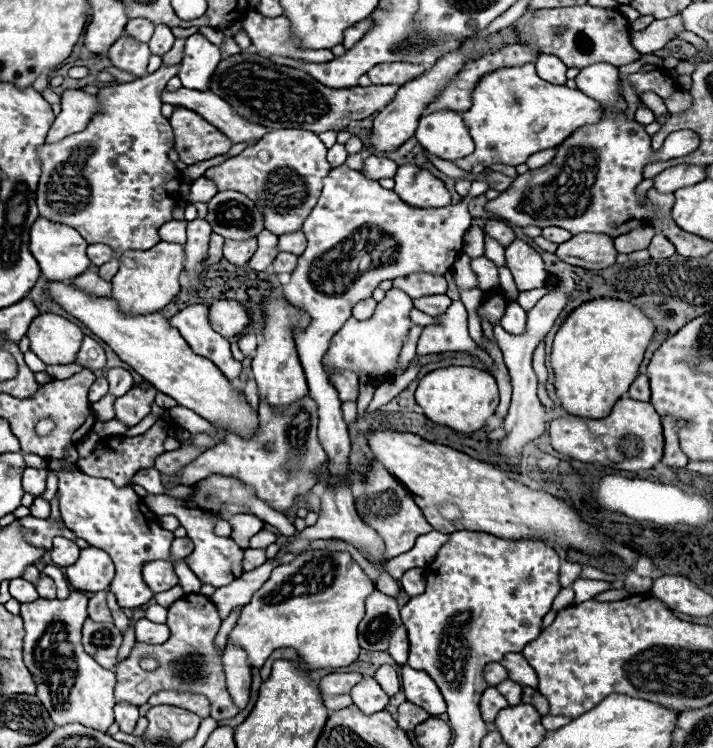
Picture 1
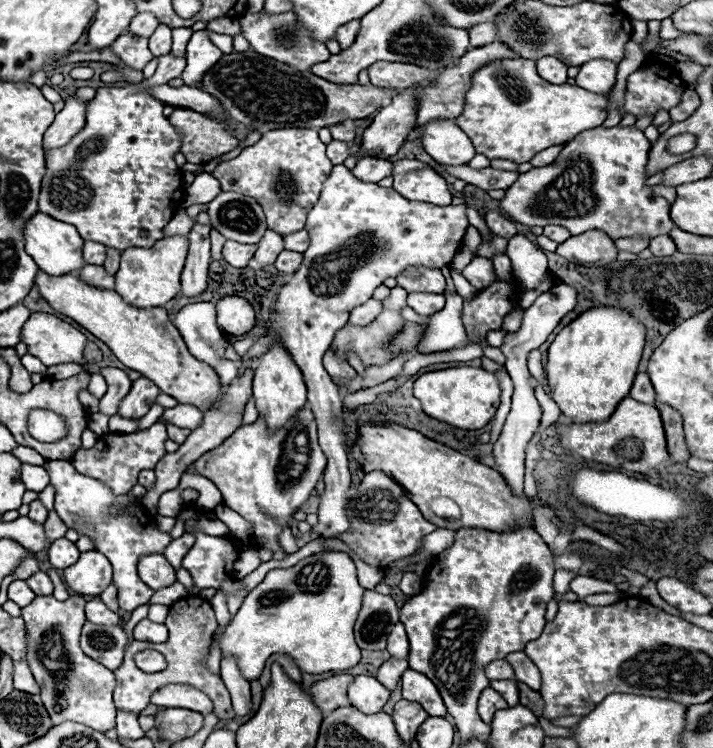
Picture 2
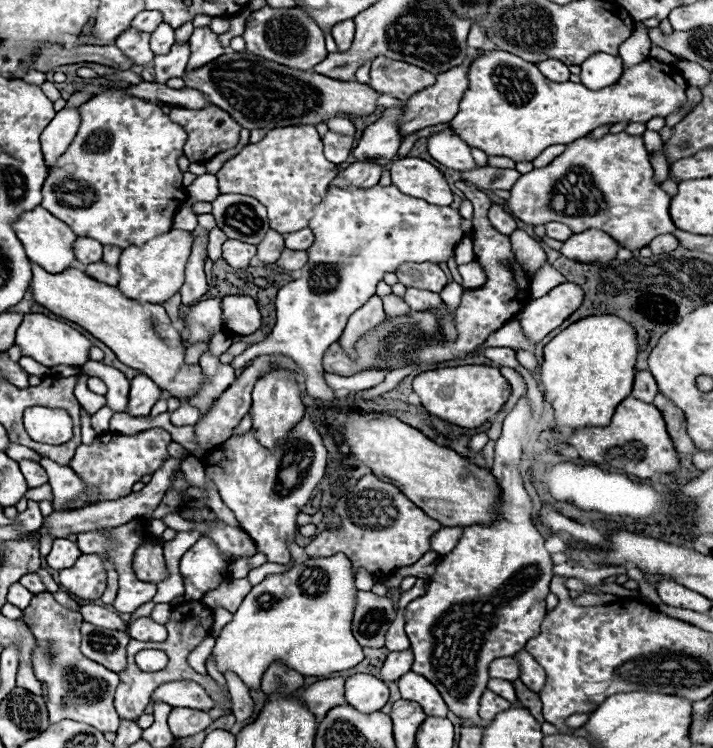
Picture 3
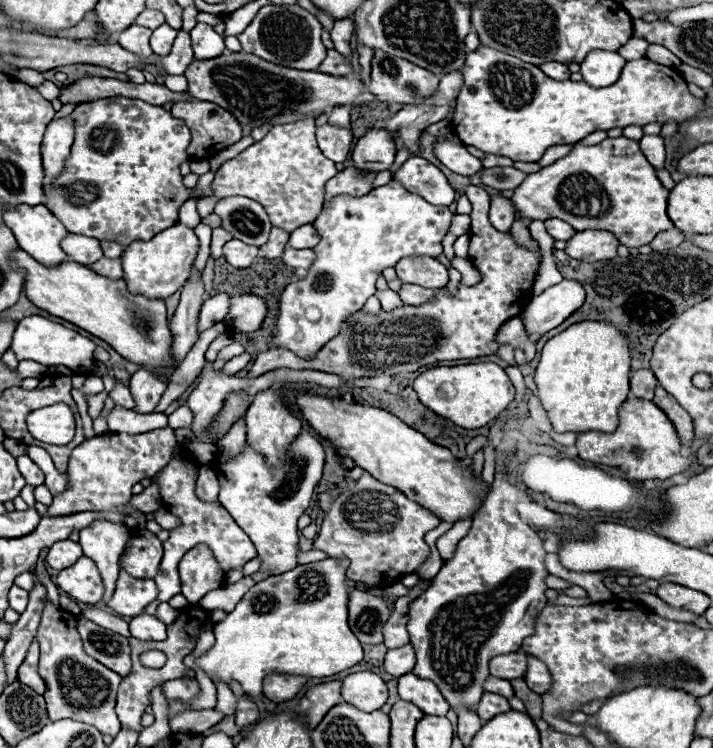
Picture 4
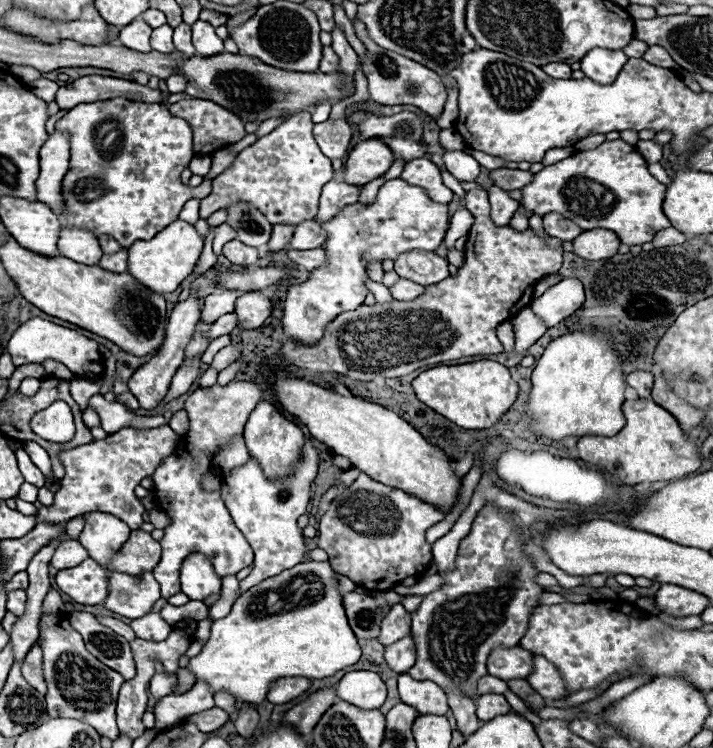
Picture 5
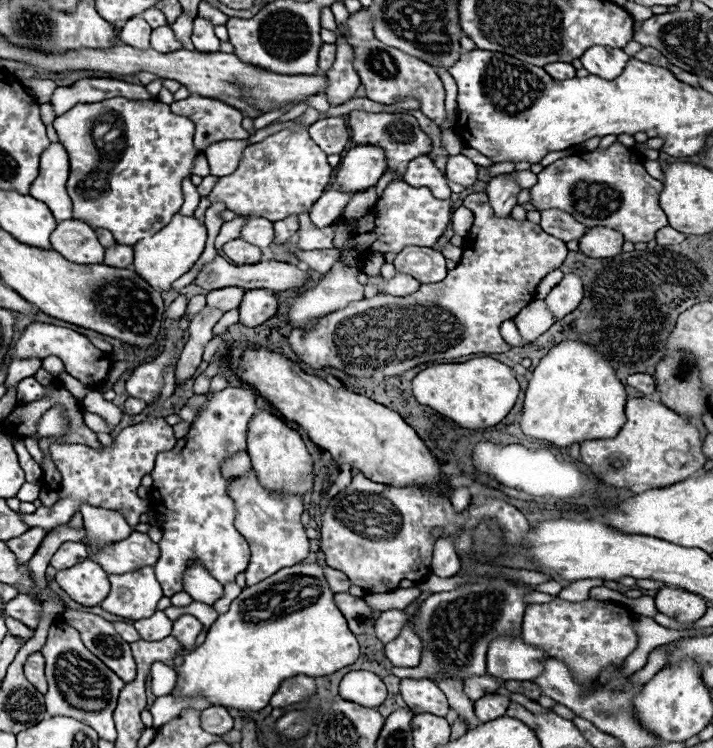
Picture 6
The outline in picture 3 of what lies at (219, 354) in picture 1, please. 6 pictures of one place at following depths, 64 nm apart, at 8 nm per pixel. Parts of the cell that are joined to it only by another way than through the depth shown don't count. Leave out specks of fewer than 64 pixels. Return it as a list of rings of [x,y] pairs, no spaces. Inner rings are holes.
[[[222,298],[202,300],[192,306],[184,318],[190,332],[190,344],[198,344],[222,330]],[[204,352],[200,356],[200,366],[206,376],[206,382],[200,386],[200,390],[188,402],[190,402],[190,406],[198,408],[200,414],[204,416],[214,406],[214,402],[220,398],[220,394],[236,382],[236,374],[230,364],[220,364],[218,358],[210,356],[210,352]]]

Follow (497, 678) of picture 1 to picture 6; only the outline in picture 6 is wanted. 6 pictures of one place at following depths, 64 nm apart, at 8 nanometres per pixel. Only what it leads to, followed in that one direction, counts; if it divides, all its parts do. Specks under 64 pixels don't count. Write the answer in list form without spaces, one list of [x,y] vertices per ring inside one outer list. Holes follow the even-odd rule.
[[[512,634],[512,636],[498,636],[490,642],[488,646],[488,654],[486,654],[486,668],[490,676],[502,678],[502,680],[534,680],[542,674],[542,664],[544,660],[548,660],[550,656],[536,648],[536,646],[528,646],[522,640],[522,634]]]

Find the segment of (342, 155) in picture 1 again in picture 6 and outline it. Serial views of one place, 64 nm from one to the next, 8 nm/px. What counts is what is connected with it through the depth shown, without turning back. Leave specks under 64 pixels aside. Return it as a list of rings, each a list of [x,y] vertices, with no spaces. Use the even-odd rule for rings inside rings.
[[[324,118],[308,128],[312,140],[326,154],[340,154],[348,144],[348,128],[342,118]]]

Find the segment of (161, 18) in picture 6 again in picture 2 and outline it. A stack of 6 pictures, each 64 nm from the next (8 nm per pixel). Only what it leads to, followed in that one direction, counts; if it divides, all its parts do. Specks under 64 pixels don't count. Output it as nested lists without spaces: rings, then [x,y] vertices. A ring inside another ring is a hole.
[[[136,14],[134,18],[132,18],[132,22],[130,22],[130,32],[136,32],[138,36],[146,36],[146,38],[150,38],[152,36],[152,30],[156,30],[156,26],[158,26],[160,22],[158,22],[158,18],[156,16],[152,16],[152,14]]]

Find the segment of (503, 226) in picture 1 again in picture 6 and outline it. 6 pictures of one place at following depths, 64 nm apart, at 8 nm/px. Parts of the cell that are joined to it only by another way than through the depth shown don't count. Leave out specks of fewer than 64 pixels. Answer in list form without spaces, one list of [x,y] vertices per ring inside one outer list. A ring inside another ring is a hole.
[[[500,174],[496,178],[492,178],[488,182],[488,188],[486,188],[486,194],[490,198],[490,204],[496,212],[496,216],[504,218],[512,212],[512,208],[518,204],[516,196],[520,192],[520,184],[512,178],[512,174]]]

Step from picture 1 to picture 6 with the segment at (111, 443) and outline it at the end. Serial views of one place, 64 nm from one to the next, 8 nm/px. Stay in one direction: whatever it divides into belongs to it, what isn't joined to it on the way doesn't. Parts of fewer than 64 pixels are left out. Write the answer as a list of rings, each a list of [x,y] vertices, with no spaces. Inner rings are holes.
[[[156,410],[146,416],[140,424],[124,428],[116,438],[112,448],[102,448],[96,452],[90,446],[82,444],[50,444],[50,458],[56,464],[56,468],[62,474],[62,486],[60,486],[60,498],[58,502],[50,508],[38,508],[34,514],[20,514],[22,522],[28,528],[44,528],[52,530],[60,524],[70,522],[72,514],[80,508],[82,502],[98,506],[98,508],[108,508],[108,510],[118,510],[126,516],[130,526],[138,524],[138,516],[146,514],[148,502],[138,498],[136,488],[140,486],[142,476],[152,474],[154,470],[154,460],[158,452],[170,450],[176,444],[172,426],[166,424],[166,418],[160,416]]]

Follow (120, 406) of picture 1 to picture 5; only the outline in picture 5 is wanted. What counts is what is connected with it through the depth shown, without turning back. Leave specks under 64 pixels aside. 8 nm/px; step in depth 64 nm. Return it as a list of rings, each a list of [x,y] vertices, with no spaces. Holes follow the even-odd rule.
[[[190,296],[188,300],[180,302],[180,304],[172,310],[172,314],[170,314],[170,318],[168,318],[168,326],[166,326],[166,336],[164,336],[162,348],[158,350],[158,354],[156,354],[150,362],[142,364],[142,366],[132,374],[132,378],[128,380],[128,388],[130,388],[130,392],[140,400],[140,406],[142,406],[142,408],[146,408],[146,410],[156,408],[158,402],[166,396],[168,386],[170,386],[170,380],[172,380],[174,372],[180,368],[180,364],[182,364],[182,360],[184,360],[184,348],[186,348],[188,340],[192,338],[192,332],[194,332],[194,326],[196,326],[198,320],[200,320],[198,296]]]

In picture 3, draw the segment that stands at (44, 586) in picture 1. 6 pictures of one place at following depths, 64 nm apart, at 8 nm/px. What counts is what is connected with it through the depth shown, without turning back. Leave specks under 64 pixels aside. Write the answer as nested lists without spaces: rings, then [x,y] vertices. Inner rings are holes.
[[[34,572],[34,574],[26,574],[26,576],[22,576],[20,578],[20,584],[26,588],[26,590],[30,590],[32,594],[40,594],[40,592],[46,592],[46,588],[44,588],[44,584],[40,582],[40,576]]]

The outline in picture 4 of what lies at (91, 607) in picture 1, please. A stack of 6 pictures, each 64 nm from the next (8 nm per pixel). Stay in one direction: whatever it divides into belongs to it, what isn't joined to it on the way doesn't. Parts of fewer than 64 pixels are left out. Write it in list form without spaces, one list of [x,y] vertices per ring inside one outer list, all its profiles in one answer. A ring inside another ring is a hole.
[[[88,610],[84,612],[86,618],[90,618],[92,622],[96,622],[98,626],[102,628],[108,628],[108,630],[114,630],[126,638],[130,638],[130,630],[128,630],[128,622],[124,622],[122,618],[114,616],[114,614],[108,614],[108,612],[102,612],[102,610]]]

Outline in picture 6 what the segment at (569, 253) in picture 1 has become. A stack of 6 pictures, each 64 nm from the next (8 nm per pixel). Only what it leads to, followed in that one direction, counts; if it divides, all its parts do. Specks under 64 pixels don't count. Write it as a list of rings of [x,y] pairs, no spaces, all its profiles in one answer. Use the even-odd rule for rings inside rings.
[[[594,226],[580,240],[580,252],[588,258],[612,258],[622,252],[624,238],[618,230]]]

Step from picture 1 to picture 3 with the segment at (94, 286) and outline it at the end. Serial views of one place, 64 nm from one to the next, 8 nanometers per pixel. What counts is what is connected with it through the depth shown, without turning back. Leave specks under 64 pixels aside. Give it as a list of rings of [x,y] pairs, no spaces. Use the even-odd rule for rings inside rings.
[[[96,262],[96,264],[88,264],[86,268],[86,274],[90,274],[92,278],[100,280],[100,282],[106,282],[110,286],[116,286],[120,282],[120,272],[118,272],[118,266],[110,266],[106,262]]]

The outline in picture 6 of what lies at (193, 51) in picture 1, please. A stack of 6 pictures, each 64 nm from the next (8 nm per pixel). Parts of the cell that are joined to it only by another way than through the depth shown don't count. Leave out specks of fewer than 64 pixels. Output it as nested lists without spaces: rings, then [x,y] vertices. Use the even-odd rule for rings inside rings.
[[[196,18],[194,20],[194,34],[192,42],[196,50],[200,52],[218,52],[220,50],[220,40],[214,34],[214,24],[208,18]]]

